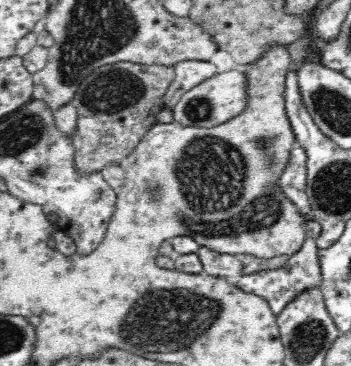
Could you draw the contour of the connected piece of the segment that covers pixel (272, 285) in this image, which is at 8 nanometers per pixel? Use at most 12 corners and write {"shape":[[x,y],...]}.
{"shape":[[308,220],[299,251],[283,267],[239,277],[237,286],[265,296],[278,315],[299,290],[319,286],[323,275]]}

